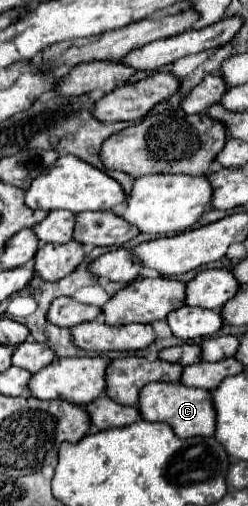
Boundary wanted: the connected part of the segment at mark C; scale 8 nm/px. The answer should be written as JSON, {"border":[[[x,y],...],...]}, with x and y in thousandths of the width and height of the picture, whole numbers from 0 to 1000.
{"border":[[[597,757],[565,773],[556,812],[581,832],[605,836],[677,836],[702,848],[702,860],[726,868],[750,864],[855,864],[871,840],[871,816],[855,804],[855,777],[831,769],[750,765],[734,757]]]}

